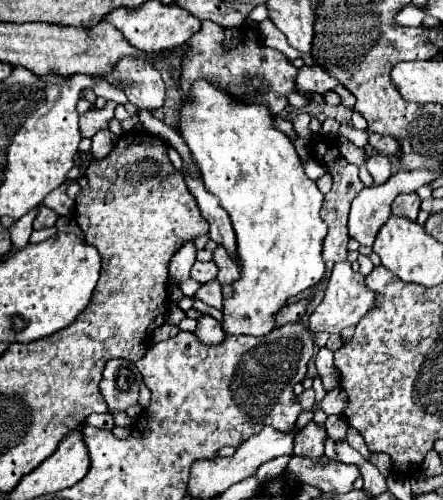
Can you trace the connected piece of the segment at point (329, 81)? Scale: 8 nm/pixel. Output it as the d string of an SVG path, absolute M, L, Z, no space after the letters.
M315 64L313 68L303 66L297 72L295 86L297 86L297 92L301 96L305 96L307 100L311 100L313 94L325 96L329 90L333 90L337 86L337 80L335 78L329 78L329 74L325 74L325 70L321 70L321 66Z

